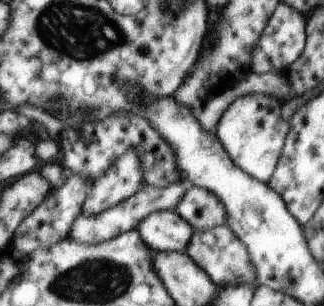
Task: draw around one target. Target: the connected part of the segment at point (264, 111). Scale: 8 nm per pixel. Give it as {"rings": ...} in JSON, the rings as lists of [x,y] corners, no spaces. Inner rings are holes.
{"rings":[[[248,94],[236,98],[236,102],[226,108],[224,116],[220,118],[216,136],[238,168],[258,178],[260,182],[268,182],[278,166],[288,132],[289,122],[282,118],[278,99],[264,94]]]}

